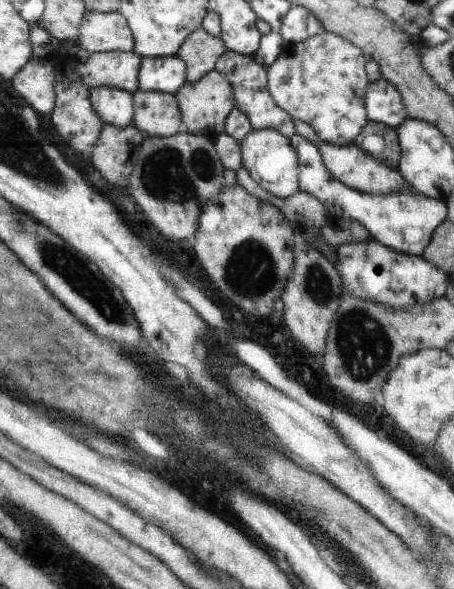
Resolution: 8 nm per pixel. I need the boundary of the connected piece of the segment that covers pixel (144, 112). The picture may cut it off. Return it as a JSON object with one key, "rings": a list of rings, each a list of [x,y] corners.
{"rings":[[[137,91],[133,93],[133,102],[132,123],[148,137],[171,137],[184,130],[175,94]]]}

